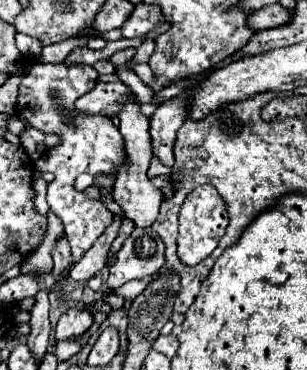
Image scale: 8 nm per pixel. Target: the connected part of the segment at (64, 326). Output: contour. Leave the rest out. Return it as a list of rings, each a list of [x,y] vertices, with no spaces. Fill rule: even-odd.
[[[68,308],[58,324],[56,324],[56,340],[66,340],[72,336],[78,336],[82,332],[86,332],[92,326],[92,314],[86,310],[76,310],[76,308]]]

